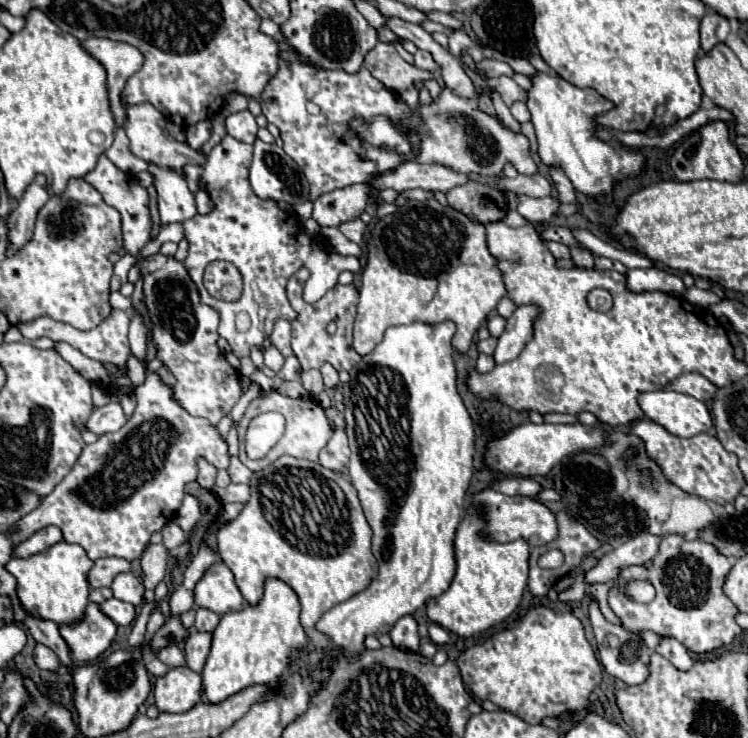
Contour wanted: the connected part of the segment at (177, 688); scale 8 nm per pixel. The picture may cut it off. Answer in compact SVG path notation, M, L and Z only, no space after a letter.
M189 666L169 668L165 676L155 678L153 694L161 712L187 712L201 700L201 674Z

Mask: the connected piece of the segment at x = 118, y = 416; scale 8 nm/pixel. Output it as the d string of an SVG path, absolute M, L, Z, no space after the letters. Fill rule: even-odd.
M109 402L101 408L95 408L93 414L87 418L85 428L93 434L107 434L107 432L115 432L125 424L125 414L121 410L121 406L117 402Z

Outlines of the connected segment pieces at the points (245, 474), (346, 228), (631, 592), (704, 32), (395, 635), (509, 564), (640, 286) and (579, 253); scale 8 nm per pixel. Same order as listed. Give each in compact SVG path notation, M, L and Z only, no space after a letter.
M237 458L231 460L227 472L229 472L229 476L231 476L231 482L235 482L235 484L241 484L241 482L247 484L247 480L249 480L251 474L253 474L253 472L251 472L247 466L243 466Z
M357 218L357 220L349 220L349 222L343 222L343 224L339 226L339 232L341 232L345 238L349 238L351 242L361 244L361 242L363 242L365 224L363 224L359 218Z
M629 580L625 584L625 596L633 602L641 602L641 604L653 602L655 594L657 594L655 586L649 580Z
M707 10L707 14L701 20L701 50L711 50L717 42L725 42L727 34L731 32L729 20L715 10Z
M403 616L389 632L393 644L407 652L419 650L419 634L417 634L417 620L413 616Z
M469 508L455 534L455 578L447 592L427 602L427 616L459 638L473 638L497 624L509 620L517 612L529 578L529 546L525 540L507 544L481 538L483 522L475 508Z
M657 268L629 270L625 276L627 276L627 286L635 292L661 290L661 292L677 292L681 296L685 294L685 286L683 286L681 278L677 278L665 270L657 270Z
M569 247L571 257L576 266L591 269L594 268L594 260L591 253L582 248Z

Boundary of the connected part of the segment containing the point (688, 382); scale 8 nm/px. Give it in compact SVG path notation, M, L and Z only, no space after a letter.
M689 372L689 374L683 374L679 378L675 378L673 382L669 382L665 386L665 390L675 390L675 392L681 392L681 394L689 394L705 404L709 404L713 400L713 394L717 390L717 386L713 386L707 378L695 374L695 372Z

